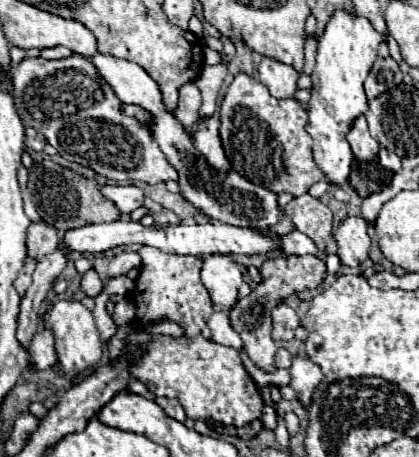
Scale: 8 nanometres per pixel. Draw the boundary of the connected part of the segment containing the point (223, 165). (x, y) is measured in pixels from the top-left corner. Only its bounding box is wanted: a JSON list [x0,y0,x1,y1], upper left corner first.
[195,117,231,173]

